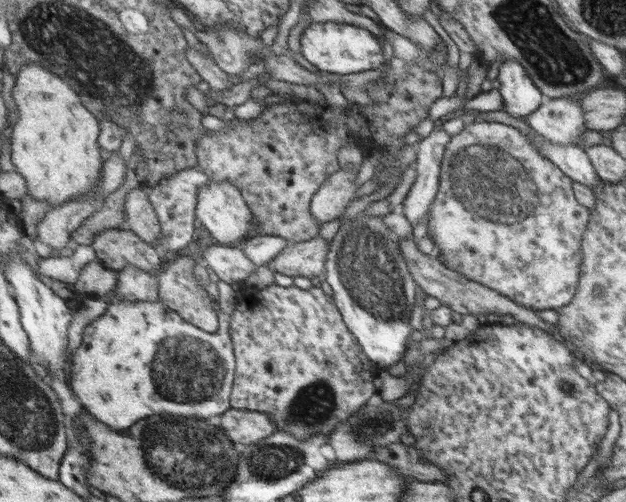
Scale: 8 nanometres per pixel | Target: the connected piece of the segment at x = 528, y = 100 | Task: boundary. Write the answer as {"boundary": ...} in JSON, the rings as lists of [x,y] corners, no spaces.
{"boundary":[[[515,59],[502,62],[497,76],[499,94],[503,101],[503,110],[522,119],[534,113],[540,107],[540,89],[533,84],[532,78]]]}

